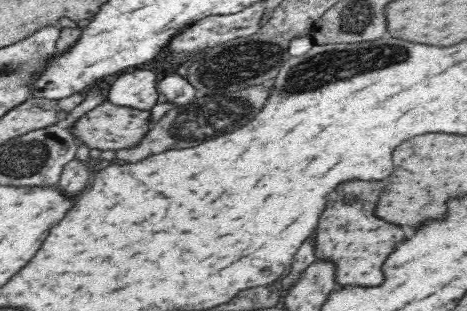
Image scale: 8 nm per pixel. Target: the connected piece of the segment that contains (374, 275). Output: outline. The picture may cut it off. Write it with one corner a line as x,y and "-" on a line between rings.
343,181
337,185
337,189
329,195
327,207
321,215
319,227
317,227
317,257
331,259
337,267
337,283
341,285
363,285
363,287
373,287
381,283
381,265
389,257
389,253
395,249
395,245
405,239
405,231
399,225
387,223
379,217
375,217
375,205
377,199
383,191
385,183
383,181

